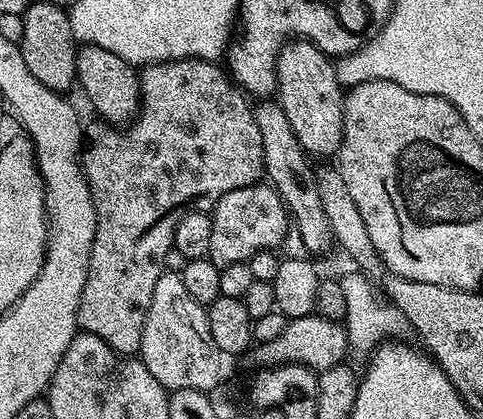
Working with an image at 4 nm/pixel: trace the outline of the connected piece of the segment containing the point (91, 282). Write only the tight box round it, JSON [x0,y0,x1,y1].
[78,58,263,356]

